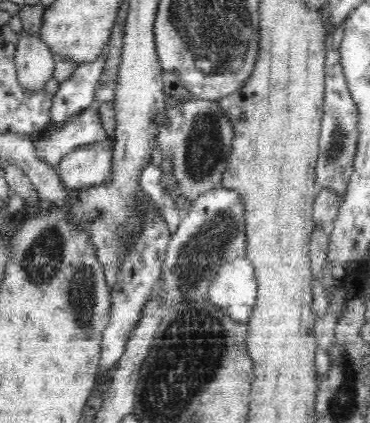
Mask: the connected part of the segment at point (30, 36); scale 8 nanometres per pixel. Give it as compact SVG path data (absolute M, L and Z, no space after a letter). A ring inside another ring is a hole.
M21 31L15 50L15 64L18 72L18 81L22 89L37 91L46 88L46 82L52 78L56 65L46 44L34 36L34 33Z

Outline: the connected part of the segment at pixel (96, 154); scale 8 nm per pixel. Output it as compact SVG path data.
M114 139L82 145L65 154L54 165L64 186L81 189L101 185L111 174Z

